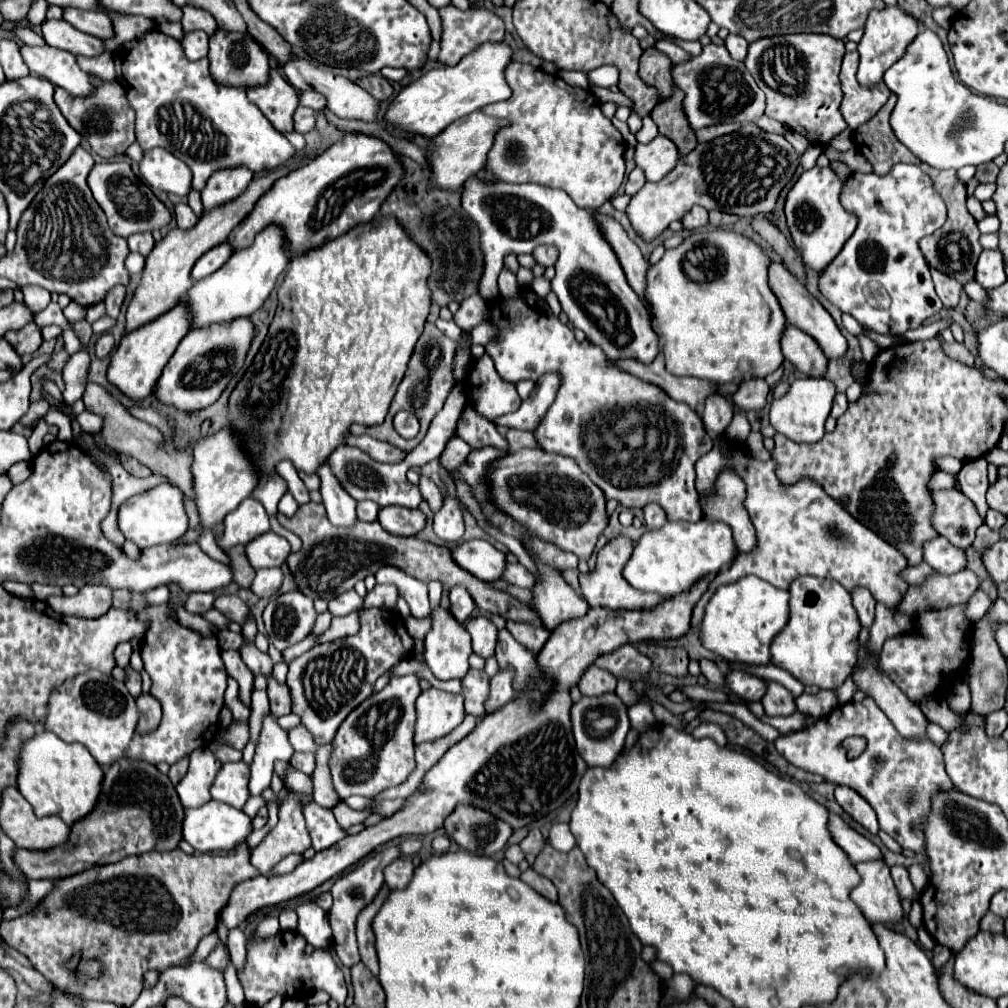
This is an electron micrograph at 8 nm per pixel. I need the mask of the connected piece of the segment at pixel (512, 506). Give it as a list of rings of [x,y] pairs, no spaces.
[[[523,448],[491,468],[491,482],[495,488],[495,500],[499,500],[515,520],[523,522],[539,538],[549,540],[579,558],[587,560],[591,556],[597,536],[609,522],[603,492],[583,470],[577,468],[575,460],[567,456],[549,454],[539,448]]]

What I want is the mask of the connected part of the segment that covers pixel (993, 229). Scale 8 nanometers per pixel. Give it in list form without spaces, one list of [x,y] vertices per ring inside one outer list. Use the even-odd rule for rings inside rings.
[[[985,216],[983,220],[979,220],[979,230],[981,234],[996,233],[999,230],[997,216]]]

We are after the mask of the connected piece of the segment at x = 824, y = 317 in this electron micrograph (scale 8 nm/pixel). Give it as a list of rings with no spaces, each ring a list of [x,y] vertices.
[[[779,262],[769,264],[769,286],[771,286],[773,294],[777,296],[787,320],[791,324],[795,324],[797,328],[801,328],[803,332],[811,334],[817,340],[817,344],[821,346],[821,350],[825,352],[827,358],[841,358],[845,354],[847,340],[839,332],[839,328],[837,328],[835,320],[831,318],[831,314],[821,306],[821,302],[801,282],[797,282],[797,278],[783,264],[779,264]]]

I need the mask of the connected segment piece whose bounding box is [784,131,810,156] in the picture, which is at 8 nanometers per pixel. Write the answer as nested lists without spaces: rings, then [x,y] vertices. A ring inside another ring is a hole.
[[[788,131],[784,137],[794,147],[799,156],[801,156],[810,145],[809,140],[807,140],[805,136],[796,132]]]

